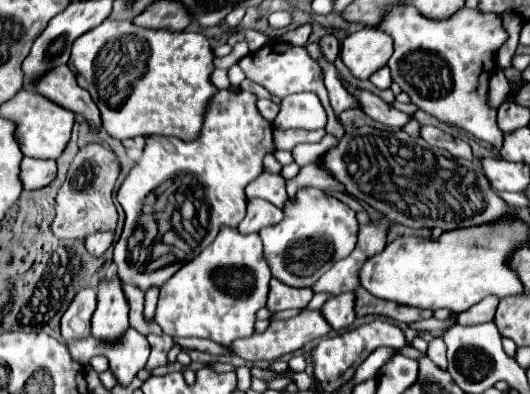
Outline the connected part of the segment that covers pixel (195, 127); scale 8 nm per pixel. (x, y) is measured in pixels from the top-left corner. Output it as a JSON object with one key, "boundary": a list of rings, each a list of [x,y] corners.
{"boundary":[[[105,20],[79,36],[69,64],[85,78],[85,88],[97,104],[103,128],[113,138],[135,138],[149,134],[179,136],[193,140],[203,126],[203,112],[217,92],[209,76],[213,72],[213,50],[199,32],[167,32],[135,28],[131,22]]]}

